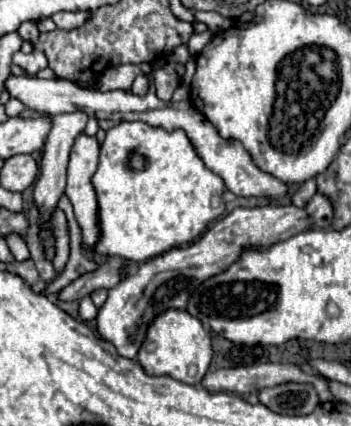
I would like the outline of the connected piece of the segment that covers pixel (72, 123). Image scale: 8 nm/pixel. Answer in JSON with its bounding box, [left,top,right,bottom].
[34,112,88,260]

